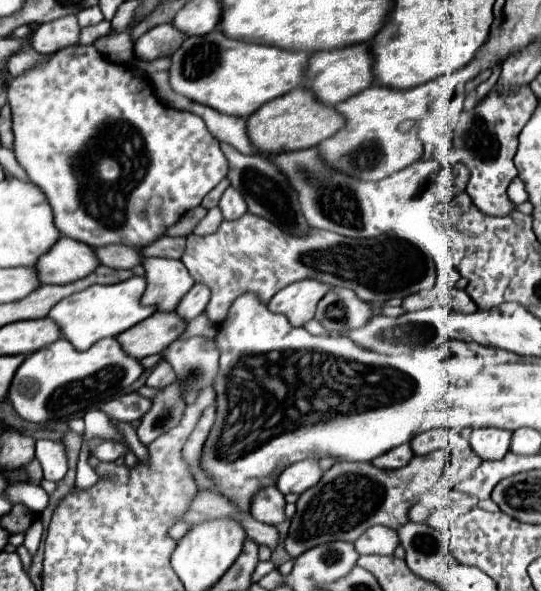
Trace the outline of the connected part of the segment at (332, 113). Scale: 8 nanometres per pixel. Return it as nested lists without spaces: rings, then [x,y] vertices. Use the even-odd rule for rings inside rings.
[[[299,86],[297,90],[291,90],[289,94],[271,100],[269,104],[261,106],[255,114],[251,114],[247,120],[249,138],[255,144],[255,148],[263,154],[279,154],[317,146],[325,138],[337,134],[341,126],[345,126],[345,118],[341,118],[341,114],[337,114],[333,106],[325,106],[319,100],[315,100],[313,92],[305,86]]]

